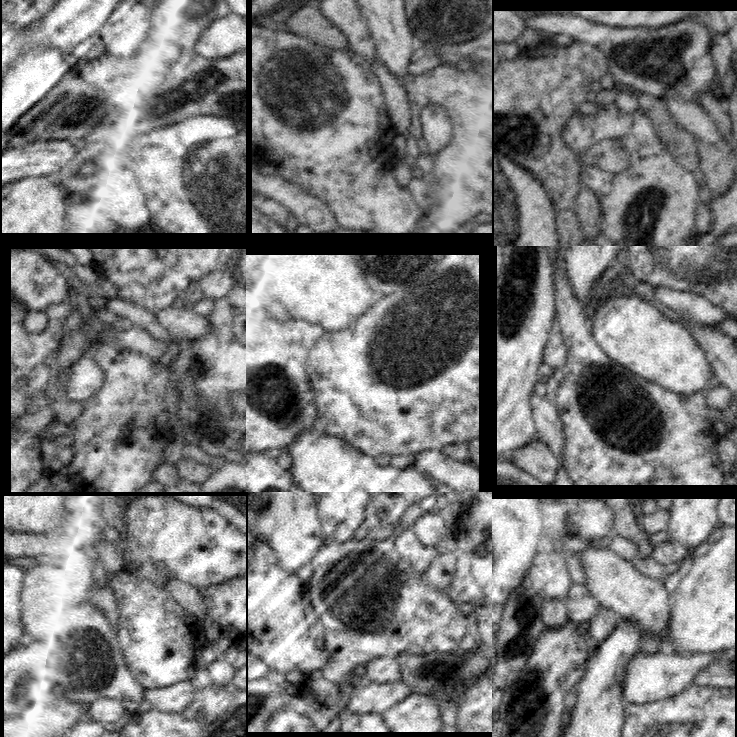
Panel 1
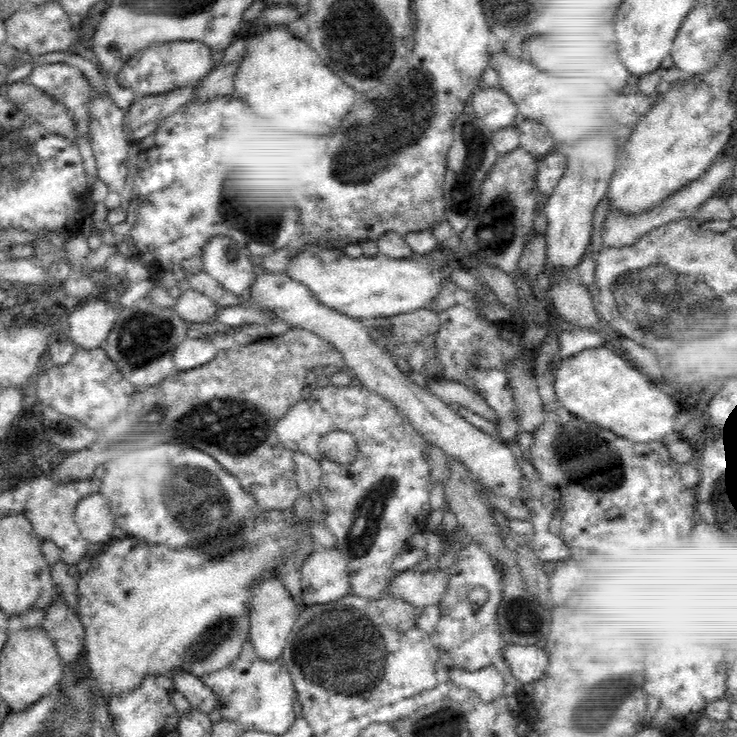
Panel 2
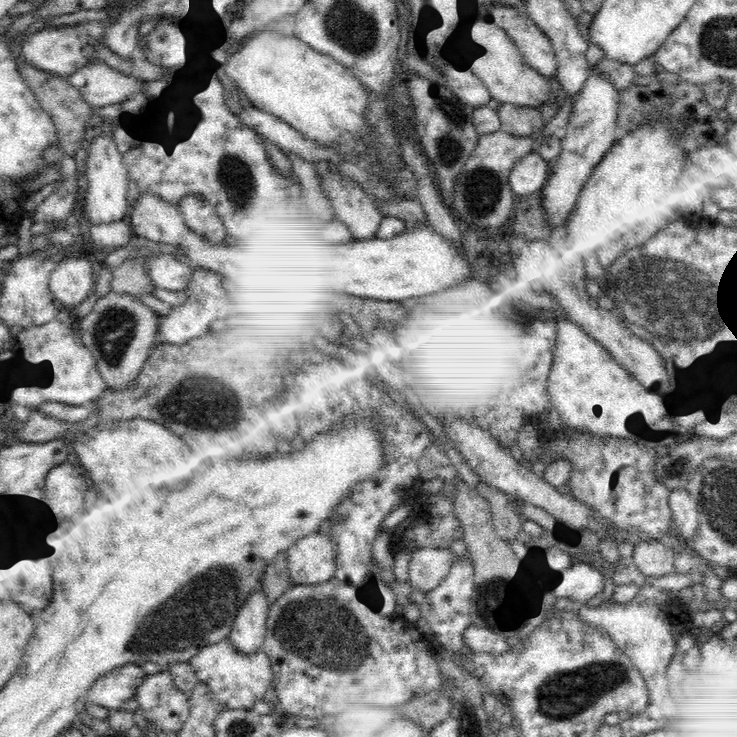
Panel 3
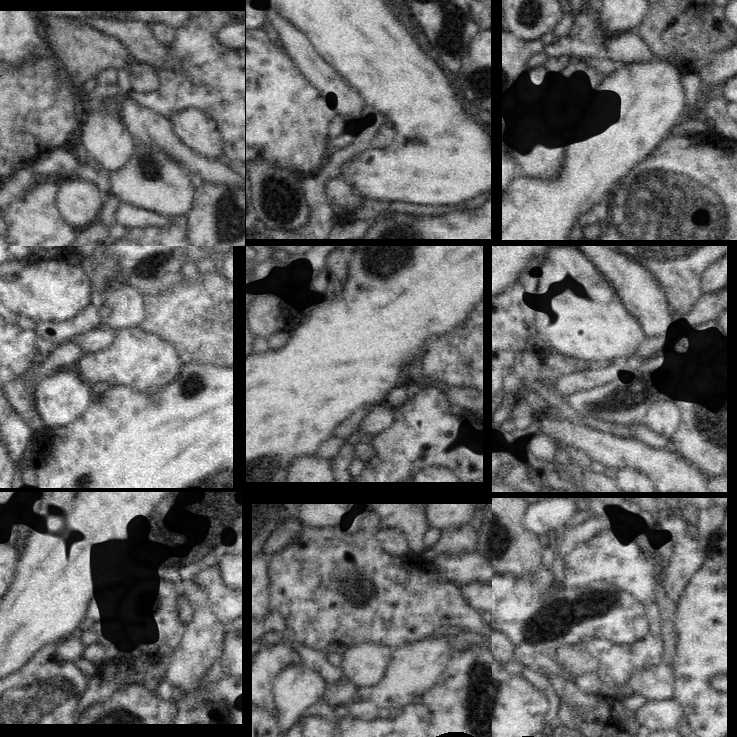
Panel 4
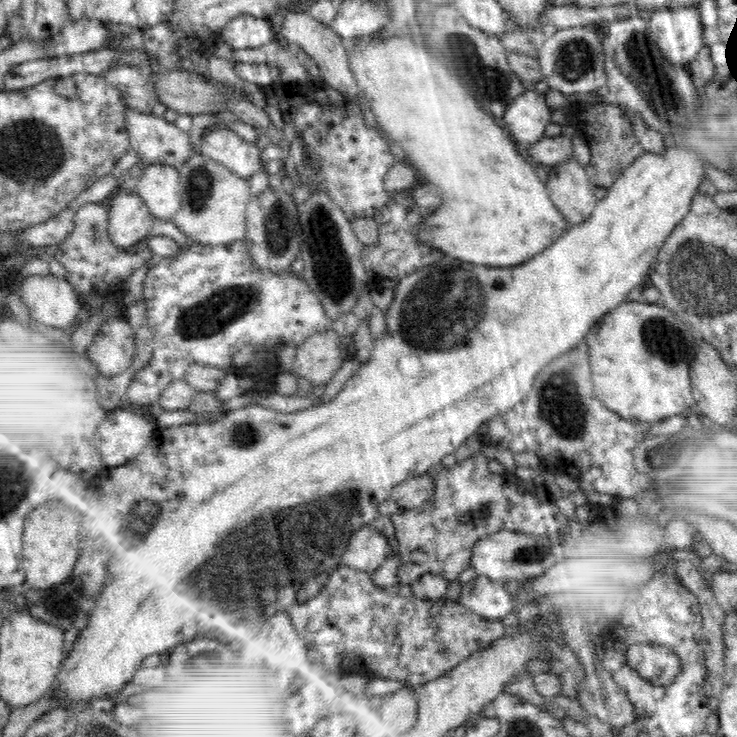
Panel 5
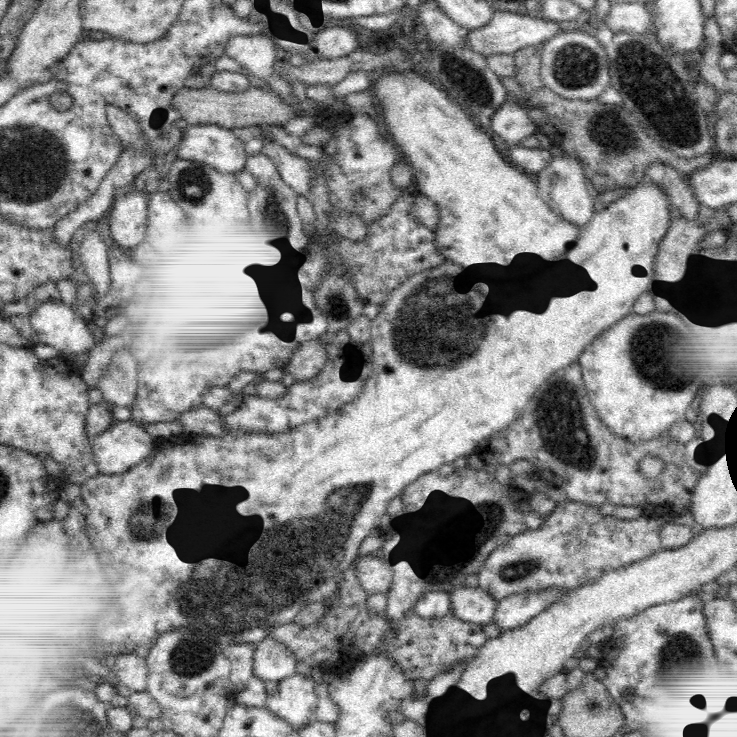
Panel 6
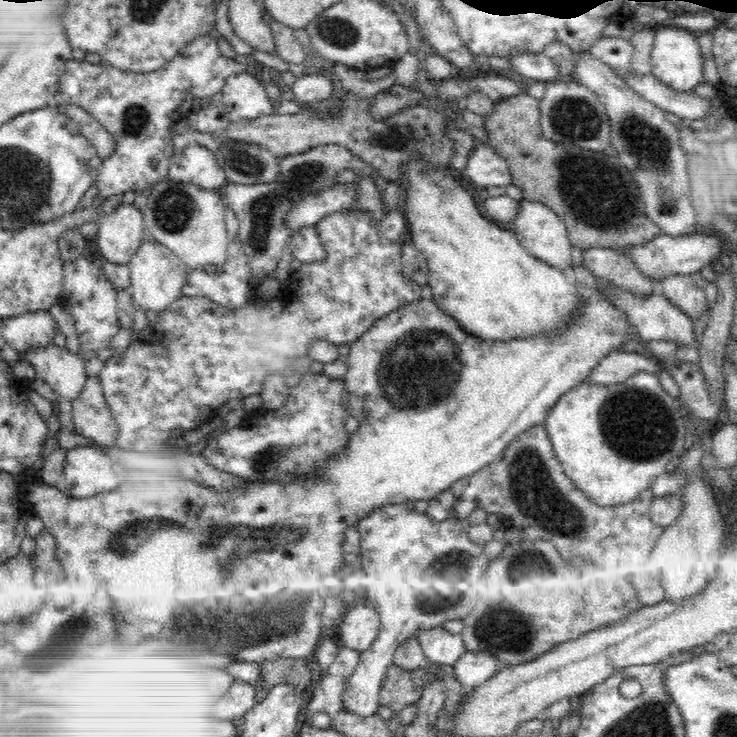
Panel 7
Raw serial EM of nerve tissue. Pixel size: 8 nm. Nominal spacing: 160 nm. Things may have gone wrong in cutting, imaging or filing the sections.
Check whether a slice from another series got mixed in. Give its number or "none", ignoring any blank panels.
none

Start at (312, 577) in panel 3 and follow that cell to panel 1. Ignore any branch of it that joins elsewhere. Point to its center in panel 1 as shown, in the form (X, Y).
(342, 507)

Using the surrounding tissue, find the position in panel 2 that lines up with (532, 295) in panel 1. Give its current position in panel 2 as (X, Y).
(493, 346)

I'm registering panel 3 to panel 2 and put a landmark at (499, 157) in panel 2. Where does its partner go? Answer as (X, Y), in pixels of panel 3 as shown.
(486, 147)

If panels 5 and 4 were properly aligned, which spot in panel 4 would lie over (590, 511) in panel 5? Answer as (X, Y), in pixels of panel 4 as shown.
(539, 457)

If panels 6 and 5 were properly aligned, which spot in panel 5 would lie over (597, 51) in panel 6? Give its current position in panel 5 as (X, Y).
(600, 42)

